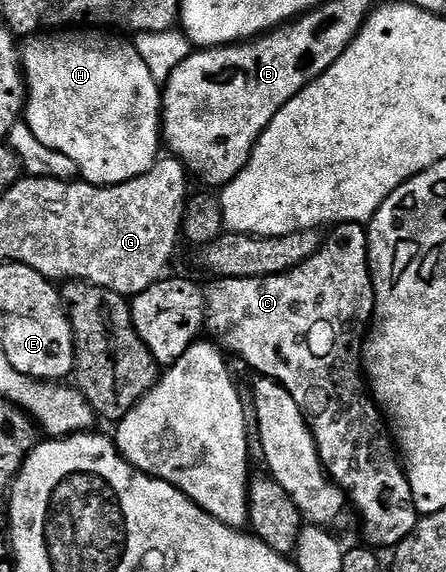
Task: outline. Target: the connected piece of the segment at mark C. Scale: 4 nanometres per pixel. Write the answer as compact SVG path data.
M339 223L333 228L333 231L334 236L331 239L329 236L323 242L322 248L312 257L308 257L308 261L296 265L296 269L292 269L288 273L280 273L267 279L218 279L205 291L204 288L197 287L190 279L163 277L158 283L154 283L148 289L144 289L144 293L133 296L129 300L132 321L135 323L136 333L140 335L140 341L144 341L144 345L148 345L148 349L152 353L154 360L157 361L159 368L170 367L177 359L184 357L187 349L203 338L202 330L207 327L215 335L213 338L231 356L233 356L232 354L239 355L252 370L258 371L254 373L257 373L261 378L271 379L279 383L292 397L292 401L296 401L296 405L300 405L302 416L306 418L306 423L310 426L310 431L314 435L314 440L318 446L318 456L327 476L343 491L352 507L358 510L358 515L362 518L363 525L366 526L367 540L365 539L365 542L374 549L383 549L382 547L393 549L404 541L404 537L408 537L412 533L412 529L416 529L420 516L418 510L414 507L410 479L404 470L403 460L396 450L395 440L384 422L383 414L378 410L378 404L374 402L368 390L368 384L362 369L362 344L374 318L374 280L370 277L370 254L368 253L368 241L366 240L367 228L361 223Z

